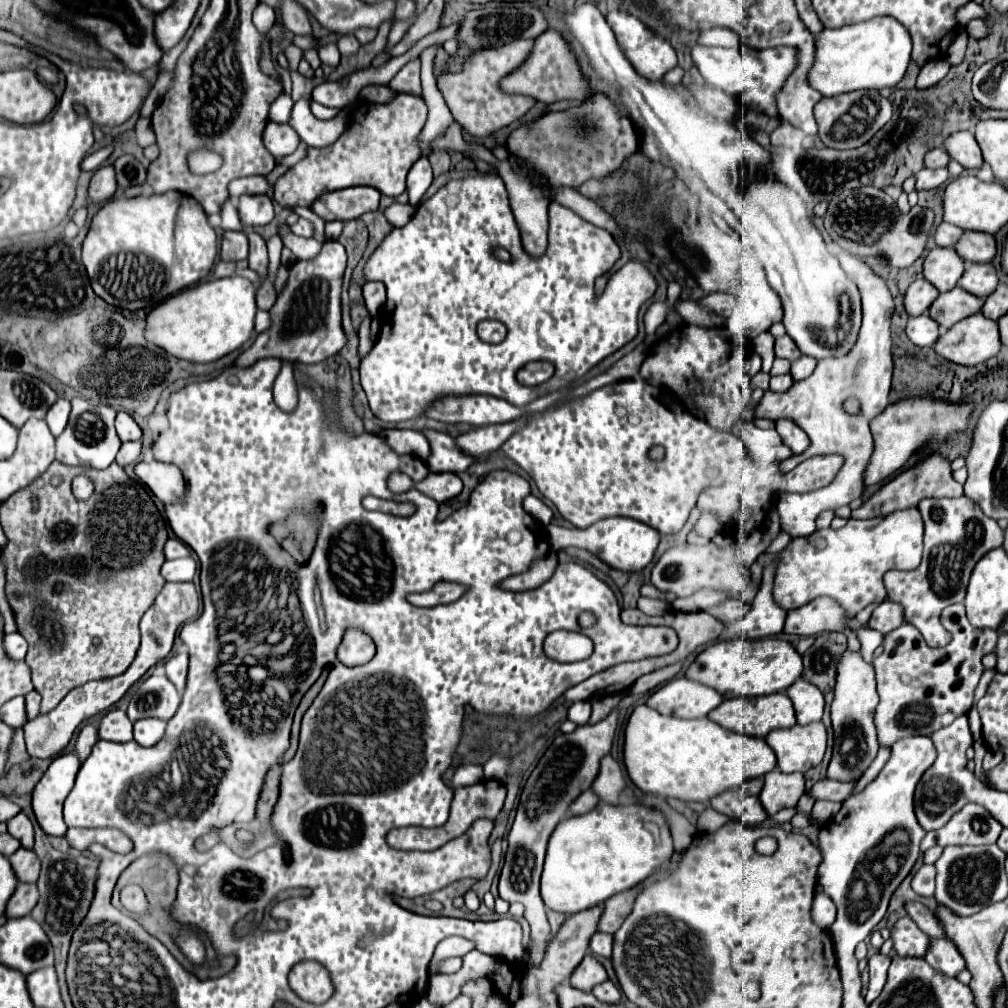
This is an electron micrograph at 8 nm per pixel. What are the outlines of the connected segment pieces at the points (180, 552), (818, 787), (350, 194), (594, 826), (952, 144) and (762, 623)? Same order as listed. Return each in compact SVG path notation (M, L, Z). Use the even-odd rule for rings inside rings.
M168 540L166 546L164 546L164 554L166 554L168 560L172 560L172 558L190 556L190 550L188 550L188 546L182 540Z
M820 780L812 786L812 790L808 790L808 794L814 800L830 800L830 802L844 802L850 792L852 792L854 784L842 784L842 782L834 782L834 780Z
M352 186L322 194L314 204L312 210L322 216L326 222L330 220L354 220L366 212L378 208L380 192L372 186Z
M600 802L582 816L572 816L552 832L542 872L542 900L554 912L576 914L606 902L610 896L630 890L644 878L658 872L674 854L672 834L666 816L644 804L612 806ZM646 822L660 826L660 844L644 828Z
M956 132L946 140L946 150L952 160L960 162L966 170L976 170L982 166L980 146L972 132Z
M766 568L762 576L760 590L752 602L752 610L748 616L736 622L734 636L742 638L766 638L782 632L784 620L786 620L786 610L776 606L772 600L772 572L774 568Z

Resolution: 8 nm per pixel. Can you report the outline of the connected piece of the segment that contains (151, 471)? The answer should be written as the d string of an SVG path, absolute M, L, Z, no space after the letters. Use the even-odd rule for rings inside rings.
M138 462L136 464L136 476L156 494L158 500L164 504L180 502L186 494L186 482L180 474L178 466L166 464L166 462Z

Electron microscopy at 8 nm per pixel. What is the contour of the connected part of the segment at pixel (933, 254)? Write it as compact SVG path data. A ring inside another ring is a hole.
M934 248L924 260L924 276L940 292L952 290L964 274L964 260L954 248Z

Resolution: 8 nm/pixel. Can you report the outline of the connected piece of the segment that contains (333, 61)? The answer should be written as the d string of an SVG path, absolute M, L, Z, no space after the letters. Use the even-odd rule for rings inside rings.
M332 42L330 46L322 46L322 48L320 48L320 60L322 60L324 64L338 66L338 62L340 62L340 52L338 52L338 48L336 48L334 42Z

